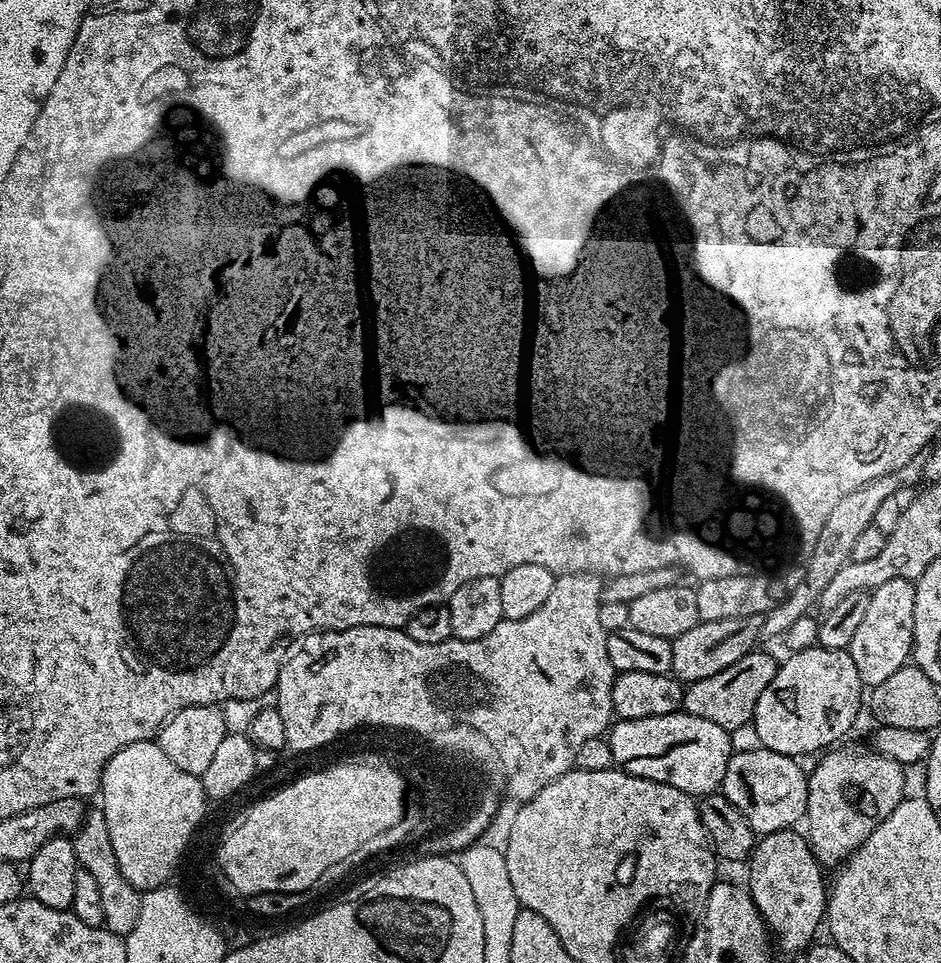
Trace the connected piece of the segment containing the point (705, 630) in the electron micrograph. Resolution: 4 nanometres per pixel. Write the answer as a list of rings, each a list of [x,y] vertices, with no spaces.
[[[763,616],[722,618],[722,622],[701,620],[694,626],[694,630],[686,630],[686,634],[678,634],[678,638],[671,640],[674,654],[671,675],[685,685],[690,685],[726,670],[726,666],[738,662],[738,658],[757,647],[756,640],[761,639],[760,631],[763,625]]]

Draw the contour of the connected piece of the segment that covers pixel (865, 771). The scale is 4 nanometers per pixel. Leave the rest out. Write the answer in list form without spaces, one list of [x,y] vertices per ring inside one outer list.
[[[842,744],[829,749],[822,759],[809,773],[806,834],[809,844],[812,845],[812,853],[816,861],[822,866],[839,866],[856,852],[862,844],[873,833],[874,829],[893,813],[894,807],[898,806],[905,799],[906,772],[905,767],[888,759],[873,749],[866,749],[862,746],[846,746]]]

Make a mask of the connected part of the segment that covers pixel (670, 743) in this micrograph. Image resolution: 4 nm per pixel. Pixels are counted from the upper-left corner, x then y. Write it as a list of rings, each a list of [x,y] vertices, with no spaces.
[[[686,711],[662,714],[658,718],[638,718],[637,720],[617,719],[609,727],[606,739],[610,746],[610,754],[615,767],[631,776],[646,778],[654,782],[662,782],[666,786],[674,786],[674,790],[682,790],[693,798],[709,796],[723,785],[726,778],[726,766],[734,751],[733,733],[726,731],[715,722],[706,722],[706,718],[694,718],[694,714]]]

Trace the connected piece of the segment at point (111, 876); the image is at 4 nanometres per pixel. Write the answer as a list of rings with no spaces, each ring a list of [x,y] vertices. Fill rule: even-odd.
[[[89,807],[84,813],[84,820],[80,823],[80,829],[71,837],[76,855],[77,865],[85,868],[94,877],[94,883],[98,885],[98,898],[102,902],[103,927],[112,931],[121,938],[128,936],[130,930],[138,923],[138,910],[142,910],[140,901],[141,889],[130,886],[118,870],[118,858],[114,858],[114,845],[110,843],[110,830],[106,826],[106,814],[103,807]]]

